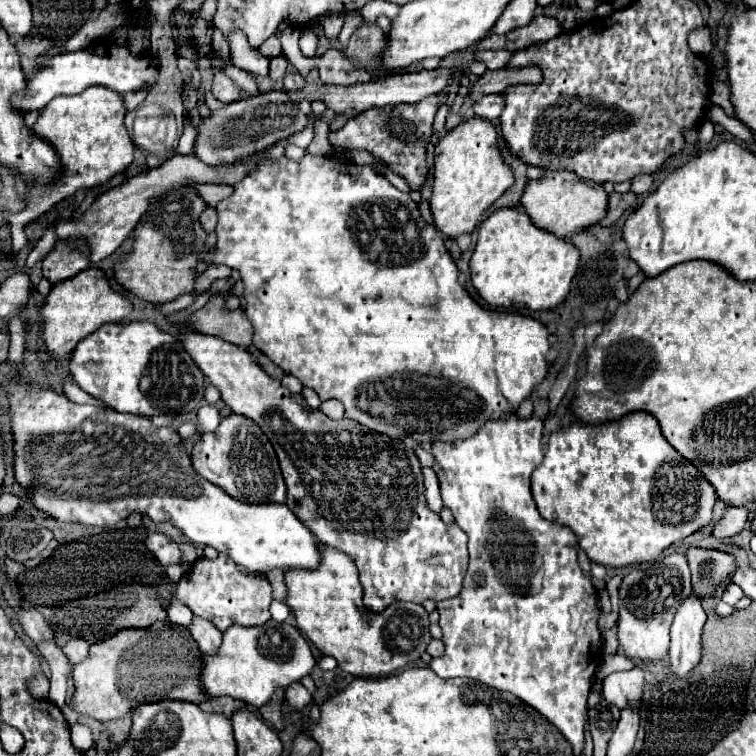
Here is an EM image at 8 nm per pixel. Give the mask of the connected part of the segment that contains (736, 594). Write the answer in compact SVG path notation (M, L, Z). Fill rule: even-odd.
M728 584L728 588L724 590L724 594L722 594L722 602L726 602L726 604L736 604L740 598L744 596L744 592L742 592L742 588L738 588L736 584Z

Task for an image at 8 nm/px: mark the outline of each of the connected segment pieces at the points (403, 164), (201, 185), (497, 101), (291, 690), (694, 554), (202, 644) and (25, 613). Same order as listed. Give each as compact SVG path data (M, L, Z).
M430 96L418 104L404 104L398 108L372 108L370 112L360 112L356 118L348 120L348 124L342 130L330 134L330 144L344 146L346 150L366 150L366 152L382 158L396 176L406 180L406 184L412 190L420 190L420 186L426 180L426 142L432 136L432 122L434 122L434 114L438 110L436 104L438 104L438 96Z
M192 182L192 184L188 184L190 188L194 188L200 196L202 196L202 200L206 200L206 204L208 206L214 206L214 204L218 204L218 200L222 200L222 198L226 198L230 192L232 192L232 188L228 186L228 184L210 184L210 182Z
M490 94L490 96L480 98L480 100L474 104L474 116L494 122L494 120L500 116L502 108L504 108L502 94Z
M294 682L286 688L286 700L294 710L304 710L312 702L312 696L300 682Z
M692 546L686 552L686 560L692 570L692 588L694 592L698 592L698 596L706 596L720 580L736 572L734 556L718 550L704 550Z
M194 618L192 624L188 626L192 638L198 642L200 652L216 652L218 644L222 642L222 632L218 628L214 628L214 624L210 624L204 618Z
M22 610L22 612L18 612L18 624L22 626L24 634L34 644L38 644L42 640L52 640L54 642L54 632L46 624L46 620L42 618L42 614L38 610Z

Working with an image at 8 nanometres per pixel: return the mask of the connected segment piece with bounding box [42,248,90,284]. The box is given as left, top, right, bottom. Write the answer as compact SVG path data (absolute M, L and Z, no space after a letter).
M72 248L72 256L62 258L56 256L54 252L50 252L44 260L42 260L42 270L44 270L44 278L50 284L60 282L62 278L72 278L78 272L86 270L90 264L86 264L86 256L82 256L82 252L74 252Z

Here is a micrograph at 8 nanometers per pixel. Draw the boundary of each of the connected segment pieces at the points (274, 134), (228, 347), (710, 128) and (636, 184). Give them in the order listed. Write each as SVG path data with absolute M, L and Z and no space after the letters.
M262 92L258 96L232 102L220 110L212 110L206 118L202 118L192 156L208 166L238 164L244 162L248 156L266 150L296 132L302 132L306 128L306 122L308 118L300 112L298 106L292 106L292 100L286 92Z
M184 326L178 328L178 332L194 362L220 390L224 404L234 414L254 420L272 442L288 488L286 506L310 532L314 532L318 542L352 558L360 574L364 606L368 610L378 614L394 600L422 604L424 600L446 600L460 592L468 564L466 534L456 524L446 526L442 518L426 506L422 468L414 450L406 450L402 440L392 440L386 434L372 432L354 420L330 420L320 410L310 410L300 394L288 392L278 380L266 376L246 348L224 342L216 336L192 332Z
M709 119L705 120L702 125L698 135L699 145L708 144L715 134L714 125Z
M636 176L632 178L632 186L630 186L630 192L634 194L644 194L644 192L650 192L652 188L652 176Z

